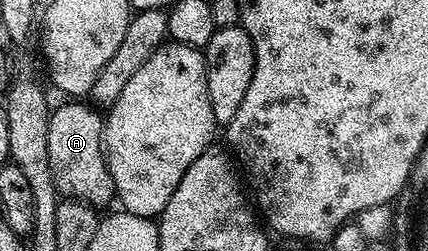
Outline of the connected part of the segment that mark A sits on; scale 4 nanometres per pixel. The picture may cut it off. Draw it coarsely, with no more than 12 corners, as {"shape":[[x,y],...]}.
{"shape":[[55,105],[48,164],[62,198],[114,202],[104,118]]}

